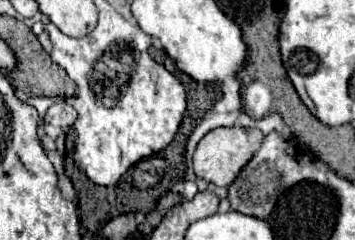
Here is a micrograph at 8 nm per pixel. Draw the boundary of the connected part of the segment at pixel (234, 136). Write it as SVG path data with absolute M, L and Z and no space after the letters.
M234 125L234 127L218 127L218 129L212 129L210 133L206 133L198 147L196 147L196 153L194 153L194 173L196 177L200 179L206 179L208 183L214 183L218 187L228 187L236 175L240 173L240 169L252 159L252 155L258 151L260 143L264 139L264 133L256 127L240 127L240 125Z

